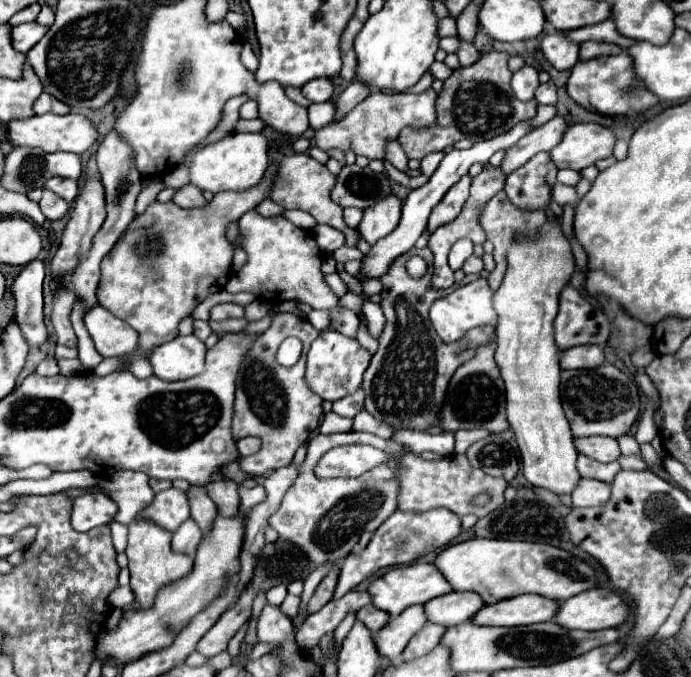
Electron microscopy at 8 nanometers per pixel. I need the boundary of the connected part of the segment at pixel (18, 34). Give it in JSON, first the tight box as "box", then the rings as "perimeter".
{"box":[11,21,47,53],"perimeter":[[[35,21],[23,23],[23,25],[17,25],[11,29],[11,41],[19,53],[27,53],[45,33],[47,33],[47,27],[35,23]]]}

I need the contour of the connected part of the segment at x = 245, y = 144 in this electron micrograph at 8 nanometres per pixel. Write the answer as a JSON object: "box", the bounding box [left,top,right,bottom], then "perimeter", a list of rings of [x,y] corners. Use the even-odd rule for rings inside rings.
{"box":[189,133,269,191],"perimeter":[[[231,133],[225,139],[199,149],[189,167],[189,181],[201,191],[245,191],[257,185],[269,167],[267,139],[261,133]]]}

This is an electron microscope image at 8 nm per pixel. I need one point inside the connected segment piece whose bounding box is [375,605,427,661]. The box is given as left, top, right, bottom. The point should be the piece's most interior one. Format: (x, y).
(392, 639)

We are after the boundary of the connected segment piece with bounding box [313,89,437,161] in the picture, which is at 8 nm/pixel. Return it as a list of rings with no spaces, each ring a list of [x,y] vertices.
[[[427,89],[419,95],[413,93],[397,93],[393,97],[385,93],[371,93],[365,101],[361,101],[351,113],[347,113],[343,119],[333,121],[321,129],[313,131],[313,141],[319,149],[353,149],[357,155],[365,155],[367,159],[385,159],[385,143],[389,139],[395,139],[399,135],[399,129],[413,125],[413,127],[425,127],[435,123],[435,99],[437,93],[433,89]]]

